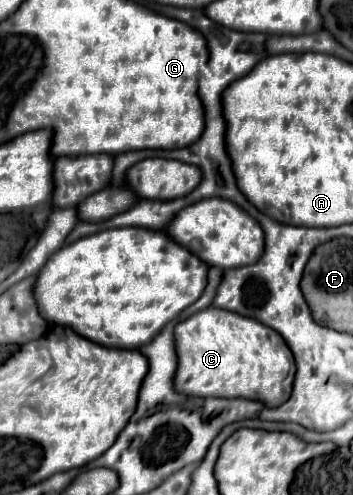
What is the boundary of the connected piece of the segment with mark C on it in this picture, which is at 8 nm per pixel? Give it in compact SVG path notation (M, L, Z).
M208 307L180 321L174 331L178 367L174 389L190 397L234 395L260 401L266 407L286 403L292 393L296 365L284 339L256 319Z

